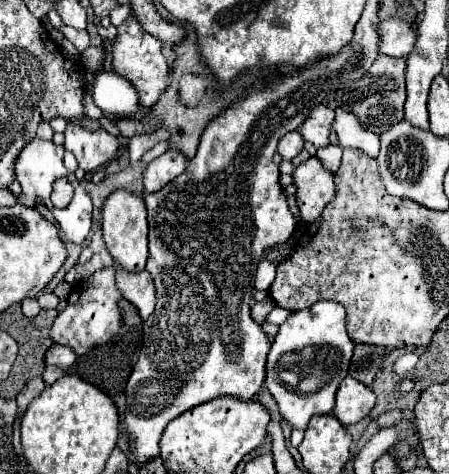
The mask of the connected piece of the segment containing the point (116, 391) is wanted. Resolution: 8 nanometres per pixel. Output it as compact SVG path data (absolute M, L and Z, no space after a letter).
M119 300L119 310L121 310L121 330L119 330L117 338L109 344L97 346L97 348L89 350L87 354L79 356L71 368L71 374L77 374L85 382L89 382L89 384L97 386L101 392L105 392L113 400L113 404L117 406L121 422L123 422L123 412L127 406L125 382L129 380L129 374L131 374L133 366L137 364L137 354L141 350L141 338L143 338L143 322L141 322L135 306L131 306L127 300Z

